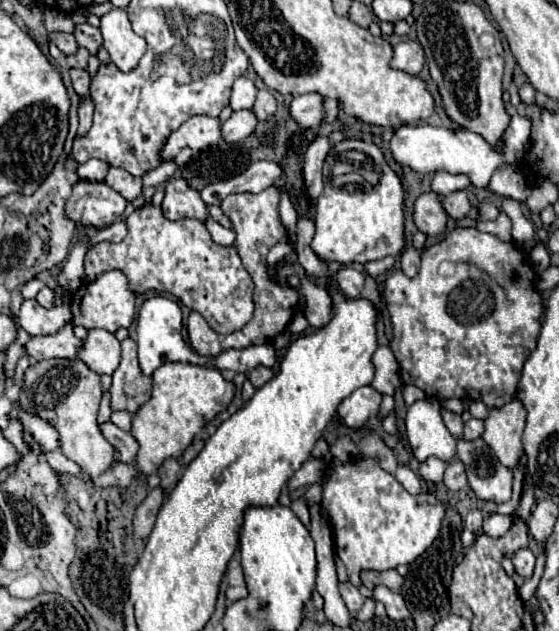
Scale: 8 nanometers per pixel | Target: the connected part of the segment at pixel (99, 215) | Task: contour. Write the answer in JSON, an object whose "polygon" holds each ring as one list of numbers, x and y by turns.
{"polygon":[[78,181,66,201,64,215,80,227,108,227,126,209,126,199,110,185]]}

